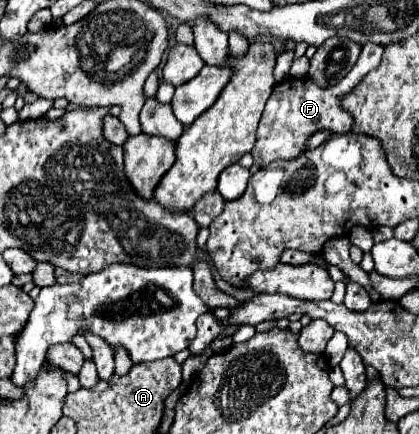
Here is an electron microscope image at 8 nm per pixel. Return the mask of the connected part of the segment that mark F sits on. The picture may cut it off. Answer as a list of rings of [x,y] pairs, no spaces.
[[[366,43],[362,47],[360,57],[358,57],[356,65],[352,67],[352,71],[338,85],[328,87],[328,89],[320,89],[308,77],[300,77],[300,79],[290,77],[290,79],[278,83],[266,103],[266,109],[264,109],[260,125],[258,125],[256,145],[252,149],[254,165],[266,167],[276,159],[294,159],[296,155],[306,151],[306,139],[314,131],[320,131],[320,129],[328,129],[332,133],[350,131],[354,125],[354,117],[348,111],[342,111],[342,97],[348,95],[350,91],[354,91],[356,83],[360,83],[366,77],[366,73],[370,73],[374,67],[378,67],[378,63],[382,61],[382,51],[384,49],[374,43]]]

